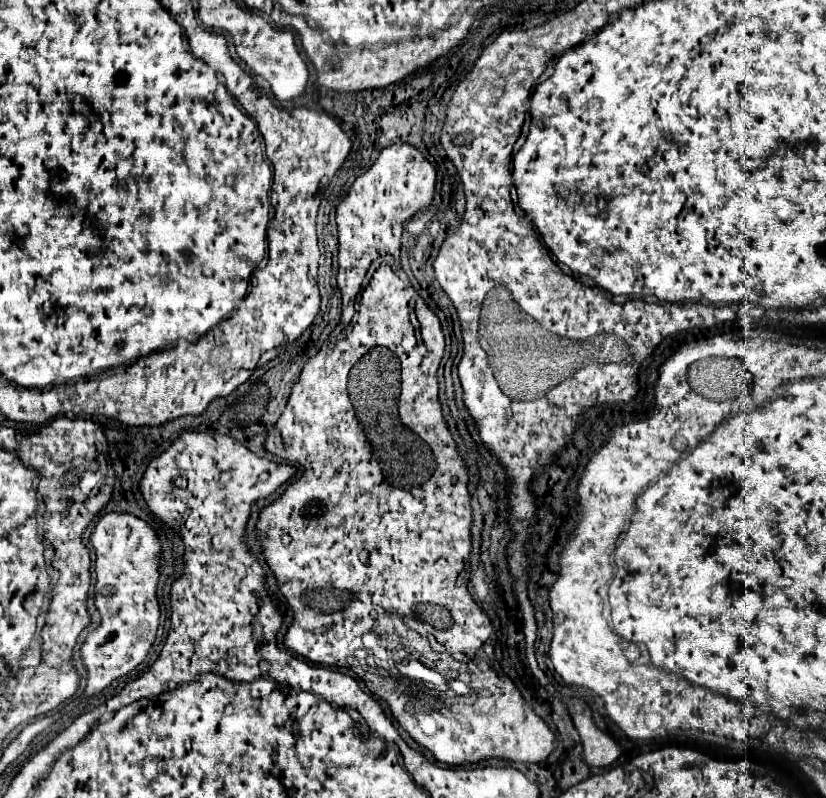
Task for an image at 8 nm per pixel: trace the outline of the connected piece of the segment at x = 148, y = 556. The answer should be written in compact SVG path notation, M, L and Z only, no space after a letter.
M108 512L96 522L90 544L96 552L94 606L100 614L100 624L88 632L80 648L80 658L88 672L86 696L100 692L116 678L134 670L154 644L160 624L160 606L156 598L160 542L156 530L132 514Z

